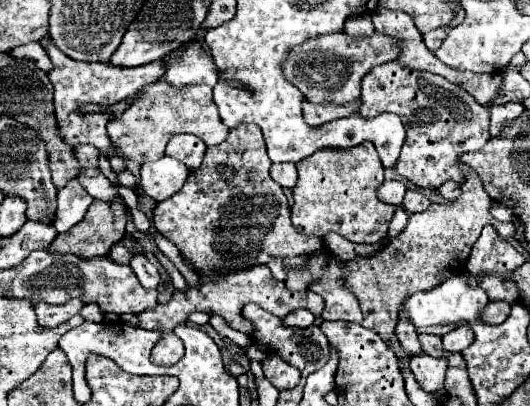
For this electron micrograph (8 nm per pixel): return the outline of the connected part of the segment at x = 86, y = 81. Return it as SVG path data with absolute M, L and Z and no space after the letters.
M54 43L44 47L54 63L54 71L50 73L50 81L54 85L54 115L58 123L58 135L70 147L78 145L94 145L102 153L108 153L110 137L106 133L106 123L110 117L106 113L82 113L84 105L98 105L100 109L108 109L118 101L128 99L130 95L138 93L144 85L158 81L166 73L166 61L158 59L134 69L114 69L108 63L82 63L66 57Z

